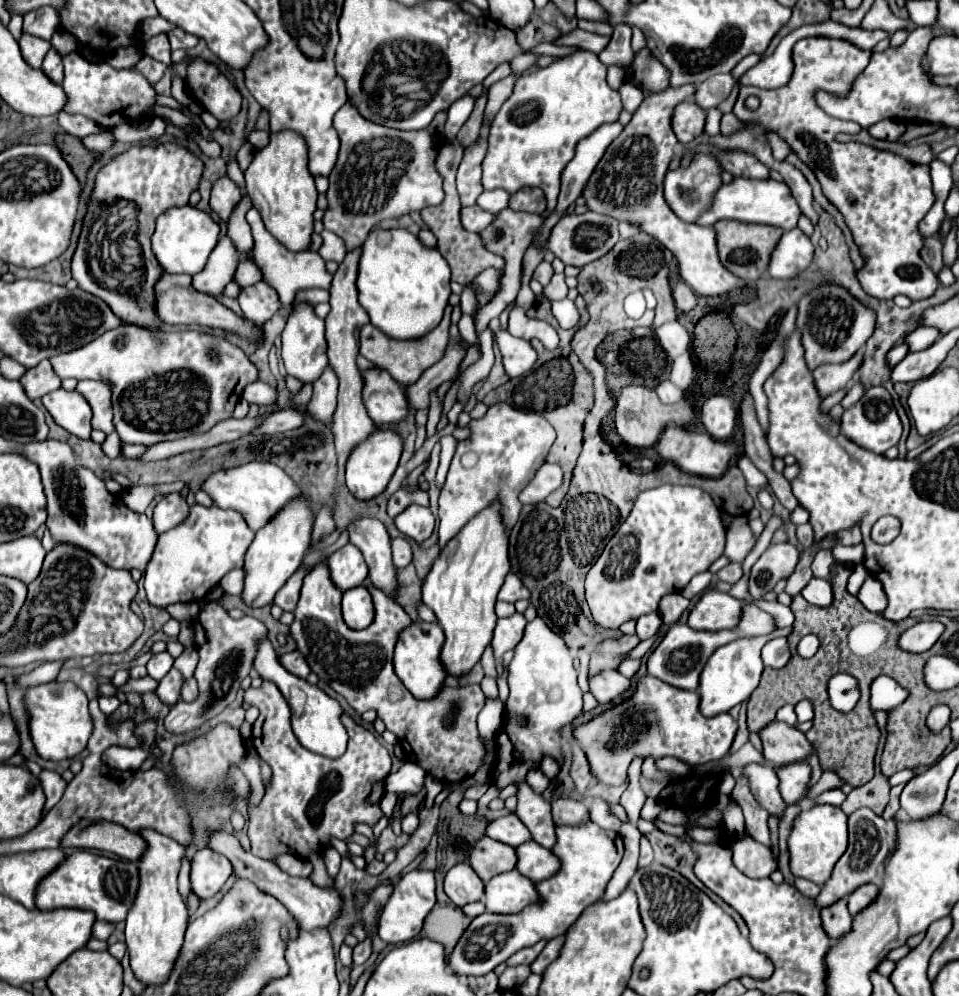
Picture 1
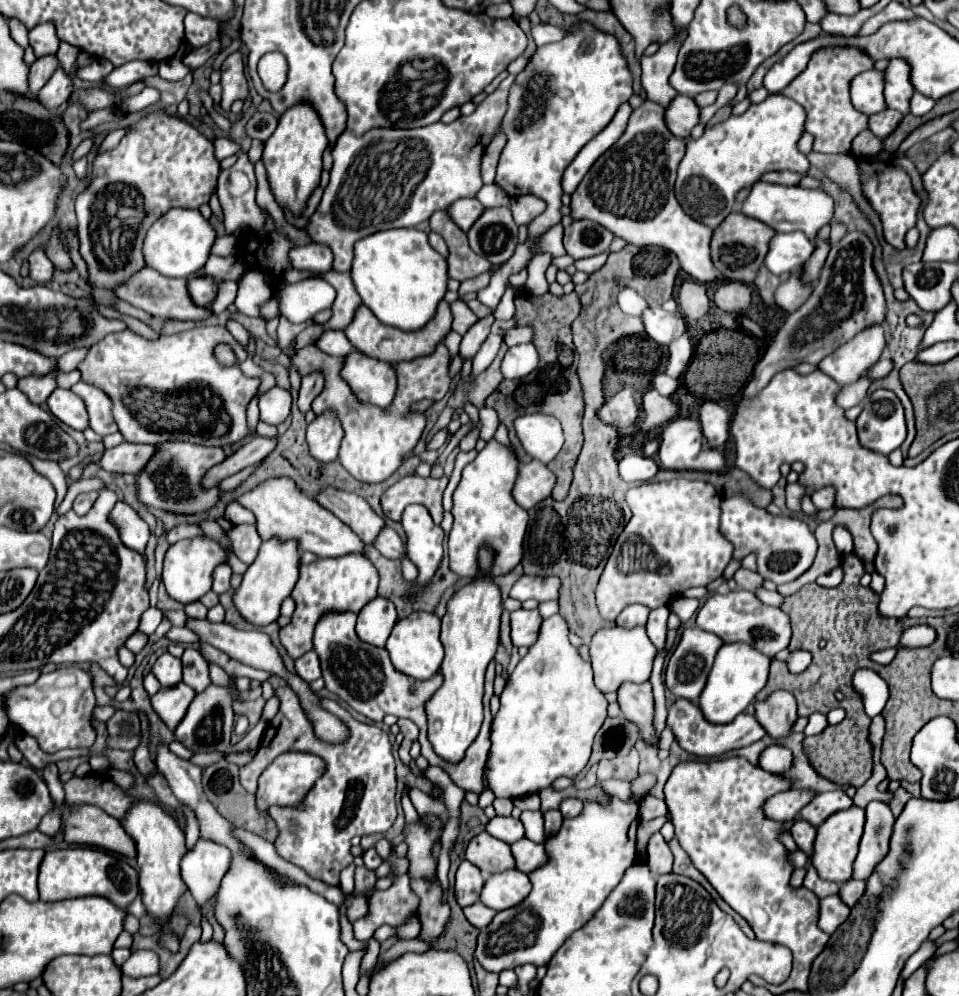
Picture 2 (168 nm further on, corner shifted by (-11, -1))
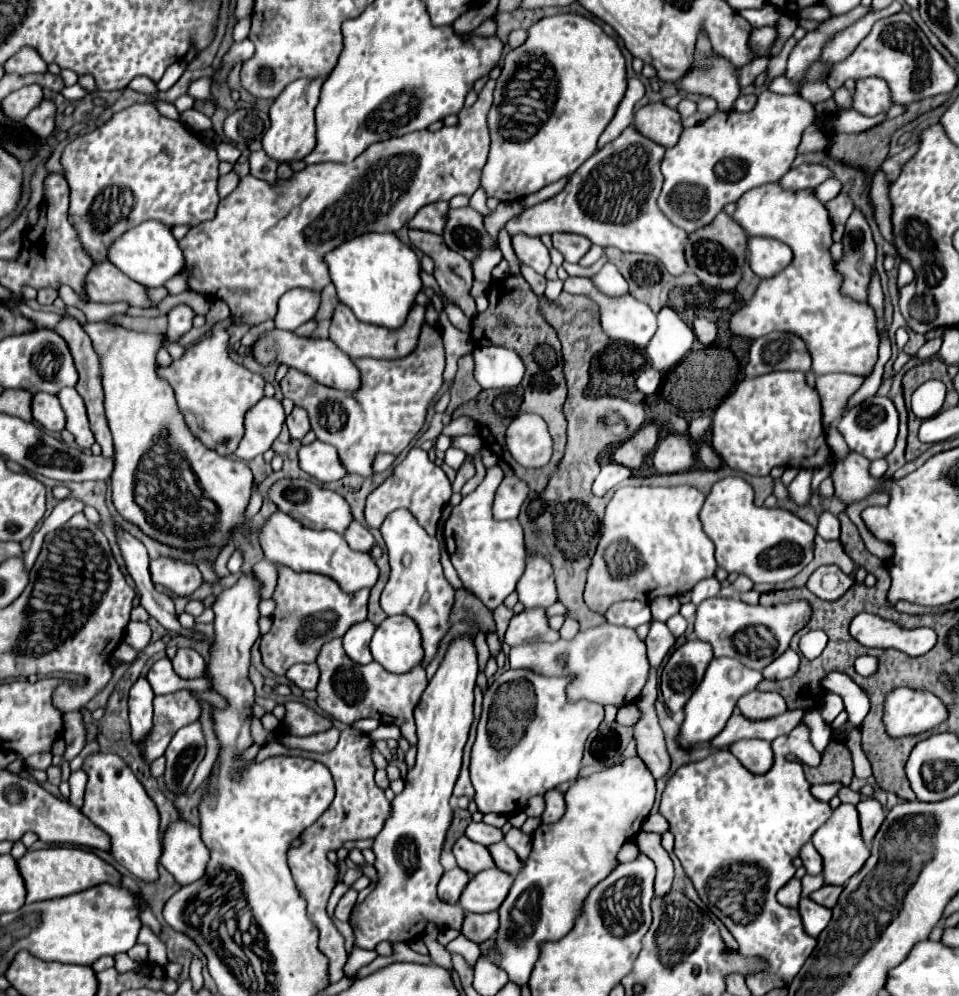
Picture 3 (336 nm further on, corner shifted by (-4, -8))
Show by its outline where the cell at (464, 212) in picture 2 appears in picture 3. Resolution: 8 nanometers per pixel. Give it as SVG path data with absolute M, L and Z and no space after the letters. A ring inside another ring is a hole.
M447 202L429 204L429 206L421 208L421 212L417 212L417 216L413 216L413 220L409 220L407 228L417 228L417 230L425 230L425 232L441 234L443 228L445 228L447 208L449 208Z

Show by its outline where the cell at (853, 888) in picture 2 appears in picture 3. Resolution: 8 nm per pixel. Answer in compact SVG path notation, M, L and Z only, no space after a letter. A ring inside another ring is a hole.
M823 884L819 890L815 890L811 894L811 900L815 900L817 904L825 906L825 908L833 908L837 904L837 898L841 894L843 886L831 886L831 884Z

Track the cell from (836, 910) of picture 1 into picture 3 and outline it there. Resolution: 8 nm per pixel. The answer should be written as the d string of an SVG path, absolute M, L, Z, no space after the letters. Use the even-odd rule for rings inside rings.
M801 898L799 902L799 912L801 912L801 920L805 926L805 932L813 938L817 938L821 934L821 930L829 924L831 920L831 910L813 902L811 898Z

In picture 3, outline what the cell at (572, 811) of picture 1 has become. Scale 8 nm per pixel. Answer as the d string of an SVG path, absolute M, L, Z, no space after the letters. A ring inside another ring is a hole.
M555 788L555 790L549 790L545 792L545 812L541 816L541 820L545 824L551 824L551 822L557 822L563 812L565 812L565 800L563 800L563 794Z

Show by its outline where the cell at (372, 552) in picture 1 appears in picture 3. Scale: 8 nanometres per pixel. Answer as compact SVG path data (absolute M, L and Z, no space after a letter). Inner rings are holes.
M277 480L277 484L273 484L273 488L269 488L269 500L285 514L289 514L291 518L299 520L301 524L315 528L315 530L335 530L339 534L345 532L345 528L349 526L349 522L353 520L351 516L351 508L347 504L345 498L341 498L337 492L325 490L321 486L317 486L311 480Z

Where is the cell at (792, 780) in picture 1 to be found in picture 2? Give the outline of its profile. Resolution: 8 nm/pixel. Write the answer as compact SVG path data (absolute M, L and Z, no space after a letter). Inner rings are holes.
M770 745L762 757L760 757L760 767L766 769L768 773L788 773L792 769L792 751L784 745Z

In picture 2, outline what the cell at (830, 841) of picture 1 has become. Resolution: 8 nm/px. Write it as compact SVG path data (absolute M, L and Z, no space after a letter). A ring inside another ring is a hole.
M852 805L850 809L836 811L830 815L824 823L818 825L818 833L814 839L814 853L812 853L812 865L816 867L818 875L826 881L834 883L844 883L852 875L852 863L858 853L858 843L862 837L862 827L864 827L864 809Z

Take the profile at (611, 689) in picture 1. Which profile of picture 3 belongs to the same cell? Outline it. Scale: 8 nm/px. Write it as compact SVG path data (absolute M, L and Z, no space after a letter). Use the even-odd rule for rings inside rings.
M649 676L639 700L635 702L641 708L641 720L635 724L635 740L637 740L637 754L651 770L653 778L659 780L669 772L671 760L665 748L663 730L657 722L655 704L657 700L657 676Z

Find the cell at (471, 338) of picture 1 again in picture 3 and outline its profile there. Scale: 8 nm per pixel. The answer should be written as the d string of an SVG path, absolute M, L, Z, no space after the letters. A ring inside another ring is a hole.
M467 456L463 466L459 469L459 472L456 474L456 478L452 483L453 493L460 492L461 488L471 477L475 475L475 466L472 460L472 456Z

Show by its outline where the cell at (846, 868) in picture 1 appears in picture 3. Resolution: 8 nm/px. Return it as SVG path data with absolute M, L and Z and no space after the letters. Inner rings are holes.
M865 798L857 804L857 812L859 812L859 820L861 820L861 832L863 832L863 840L867 844L871 844L873 836L877 834L879 826L885 820L885 812L883 806L875 800L875 798Z

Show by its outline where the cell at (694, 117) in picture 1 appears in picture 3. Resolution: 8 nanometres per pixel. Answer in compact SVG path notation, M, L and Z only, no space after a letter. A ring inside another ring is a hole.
M647 104L635 112L633 128L637 132L643 132L645 138L653 140L655 144L661 144L665 148L671 148L677 144L679 134L683 130L681 116L677 110L669 108L667 104Z

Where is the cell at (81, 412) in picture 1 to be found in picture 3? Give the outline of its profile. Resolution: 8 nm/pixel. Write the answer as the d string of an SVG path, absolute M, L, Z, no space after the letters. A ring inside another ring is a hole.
M37 392L33 394L33 420L39 422L49 432L61 432L65 428L65 412L61 410L61 404L57 396Z

